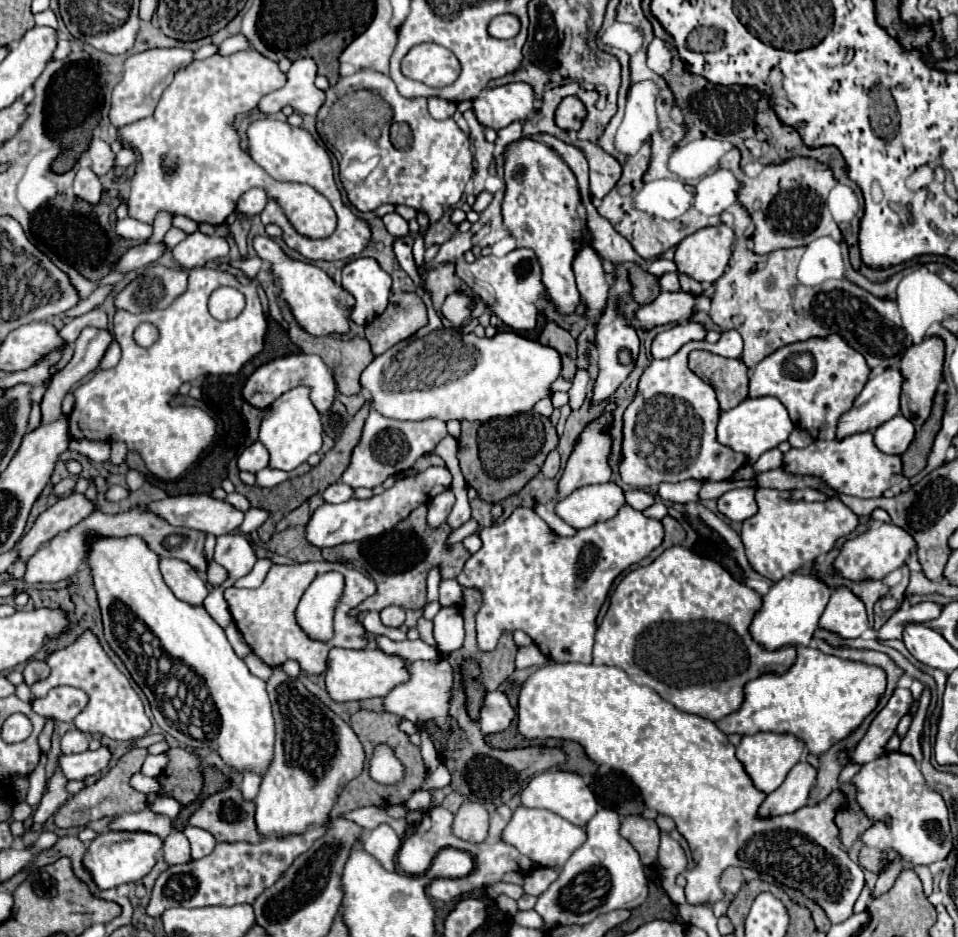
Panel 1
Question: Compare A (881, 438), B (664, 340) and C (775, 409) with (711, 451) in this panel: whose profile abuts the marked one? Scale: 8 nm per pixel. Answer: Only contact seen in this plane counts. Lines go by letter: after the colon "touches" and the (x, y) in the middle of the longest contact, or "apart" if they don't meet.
A: apart
B: touches (678, 349)
C: touches (725, 445)

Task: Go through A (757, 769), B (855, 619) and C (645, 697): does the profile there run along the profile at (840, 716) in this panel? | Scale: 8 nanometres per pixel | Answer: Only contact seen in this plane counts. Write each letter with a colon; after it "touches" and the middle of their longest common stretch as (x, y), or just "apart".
A: touches (779, 733)
B: apart
C: touches (720, 729)

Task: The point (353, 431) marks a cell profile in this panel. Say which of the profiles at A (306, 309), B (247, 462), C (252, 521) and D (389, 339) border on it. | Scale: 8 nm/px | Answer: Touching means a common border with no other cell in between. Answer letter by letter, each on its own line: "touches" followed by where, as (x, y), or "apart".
A: apart
B: touches (237, 464)
C: touches (265, 511)
D: apart

